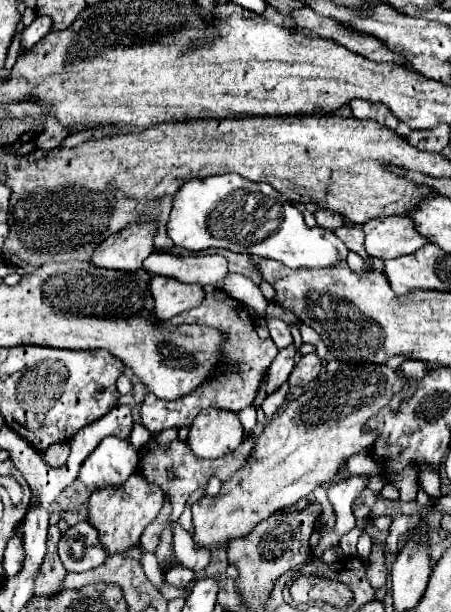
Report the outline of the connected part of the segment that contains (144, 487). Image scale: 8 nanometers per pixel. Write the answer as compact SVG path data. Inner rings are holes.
M135 472L127 484L121 484L119 488L97 488L89 498L89 522L97 528L99 538L107 550L107 554L125 552L139 544L143 530L153 522L153 518L159 514L163 506L163 490L145 480L141 472Z

